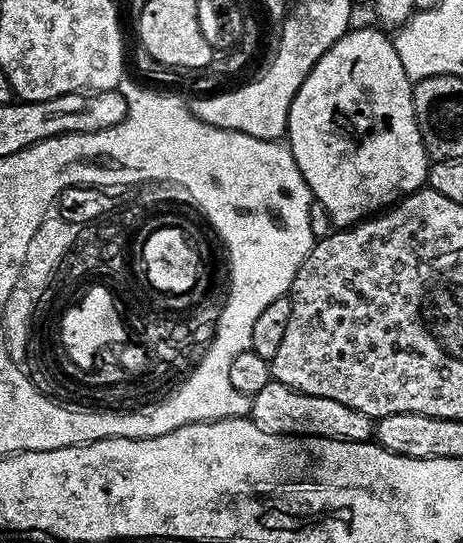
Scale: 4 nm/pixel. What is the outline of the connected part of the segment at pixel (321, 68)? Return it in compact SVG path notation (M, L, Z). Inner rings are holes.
M376 26L373 27L361 27L358 31L357 28L350 29L339 41L335 41L335 45L331 45L331 49L327 53L323 53L323 57L319 57L319 61L313 66L311 73L307 73L303 85L299 85L299 93L295 93L295 97L291 101L291 109L285 126L287 146L289 152L293 154L293 160L299 173L303 173L314 200L321 203L323 209L327 209L330 224L337 229L351 227L353 224L361 222L362 219L380 212L386 205L396 203L402 193L417 190L427 179L427 156L425 146L421 143L421 134L417 132L417 121L413 108L413 83L403 69L403 61L399 61L399 53L393 48L392 38L384 30L378 29ZM397 119L407 119L405 135L397 135ZM397 159L410 159L413 162L413 167L401 167L397 171Z

